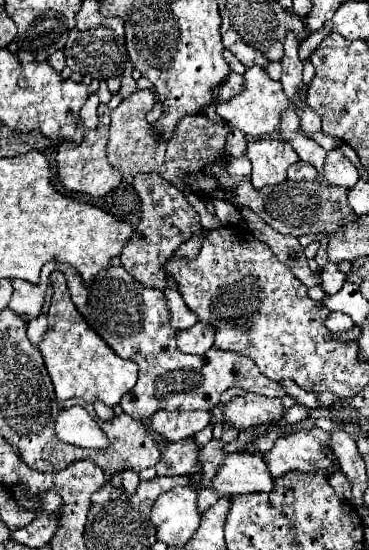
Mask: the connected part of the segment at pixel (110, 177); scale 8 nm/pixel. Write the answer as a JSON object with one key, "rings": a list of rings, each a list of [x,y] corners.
{"rings":[[[108,105],[98,107],[98,119],[100,119],[98,129],[90,131],[80,145],[72,145],[70,141],[66,141],[58,147],[58,153],[56,153],[56,179],[68,191],[84,193],[96,199],[118,189],[122,183],[122,175],[106,159],[106,143],[108,143],[108,127],[110,127],[110,107]]]}

